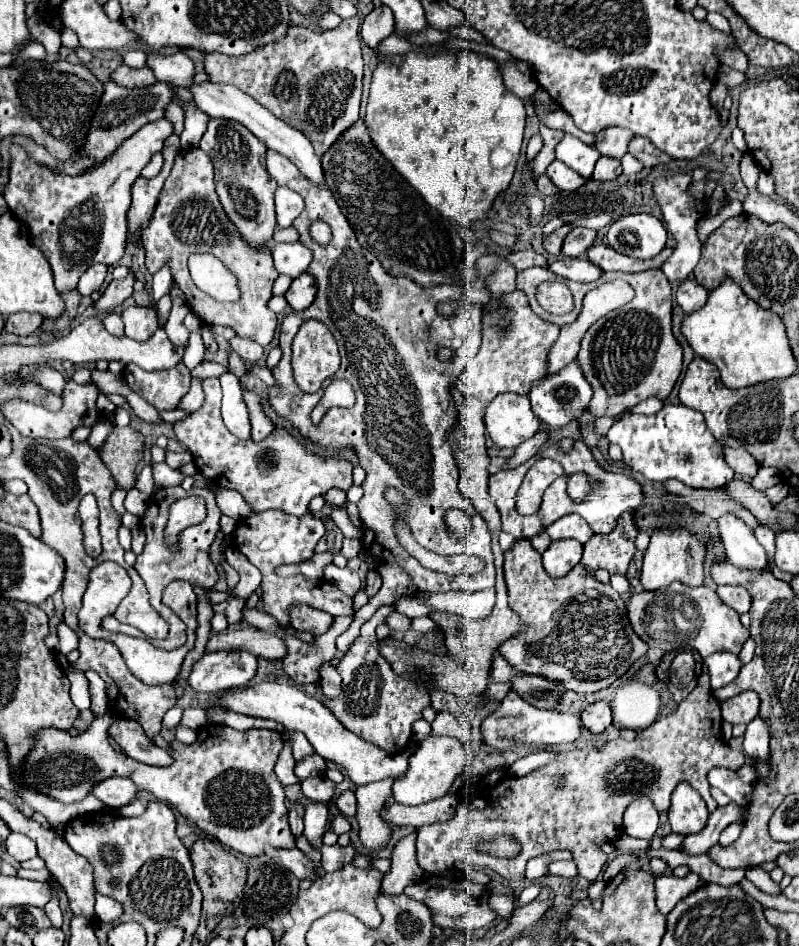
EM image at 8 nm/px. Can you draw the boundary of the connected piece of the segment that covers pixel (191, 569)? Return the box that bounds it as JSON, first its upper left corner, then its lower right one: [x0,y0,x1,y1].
[102,486,221,650]

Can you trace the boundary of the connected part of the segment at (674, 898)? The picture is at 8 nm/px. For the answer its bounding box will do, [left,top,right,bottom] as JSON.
[655,872,699,914]

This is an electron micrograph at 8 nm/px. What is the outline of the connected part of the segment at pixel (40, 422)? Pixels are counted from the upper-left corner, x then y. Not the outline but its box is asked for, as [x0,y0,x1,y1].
[1,380,99,438]

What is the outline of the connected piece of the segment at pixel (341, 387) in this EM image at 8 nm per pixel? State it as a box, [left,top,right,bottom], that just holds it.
[315,380,356,416]

